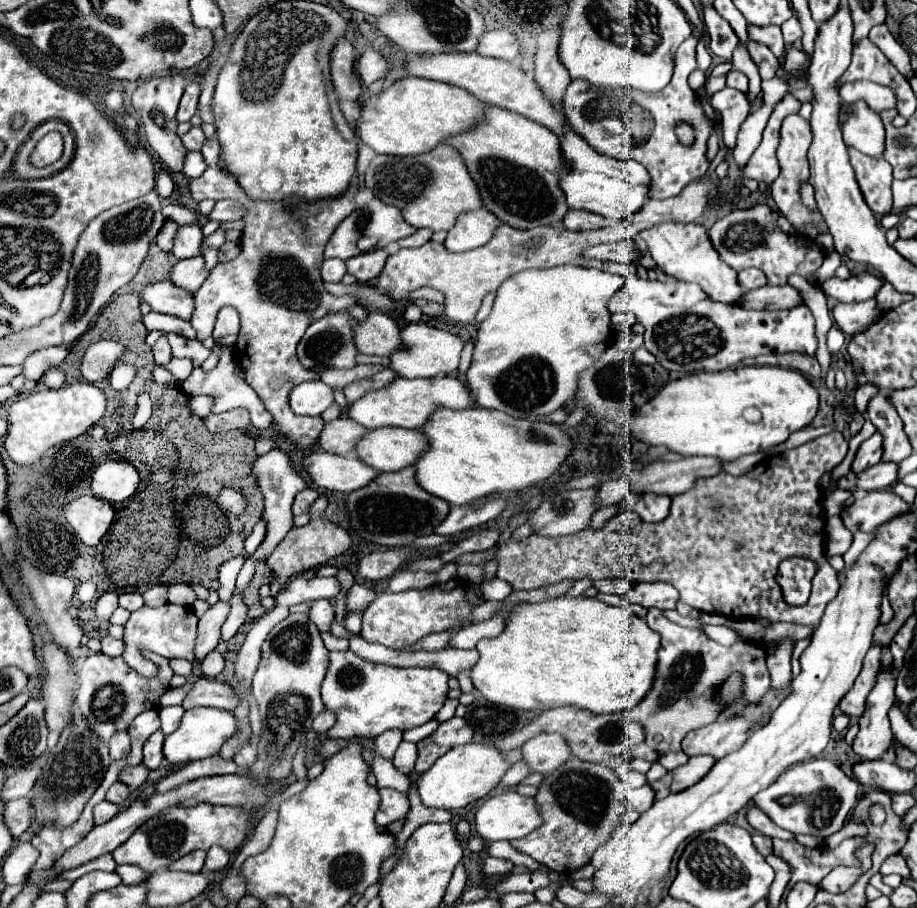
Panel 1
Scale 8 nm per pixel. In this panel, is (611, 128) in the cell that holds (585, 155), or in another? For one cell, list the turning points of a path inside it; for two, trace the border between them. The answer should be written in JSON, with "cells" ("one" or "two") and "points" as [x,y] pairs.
{"cells":"two","points":[[567,126],[572,128],[578,135],[581,135],[598,153],[603,153],[608,155],[608,157],[637,161],[647,170]]}

